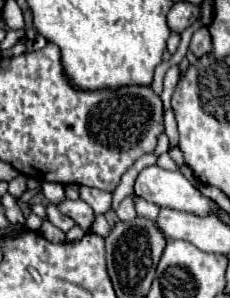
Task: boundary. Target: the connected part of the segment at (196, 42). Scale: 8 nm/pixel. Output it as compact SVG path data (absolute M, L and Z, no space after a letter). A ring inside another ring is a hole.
M200 28L194 32L194 36L190 40L190 50L194 52L196 58L200 58L212 50L212 38L210 38L208 28Z

